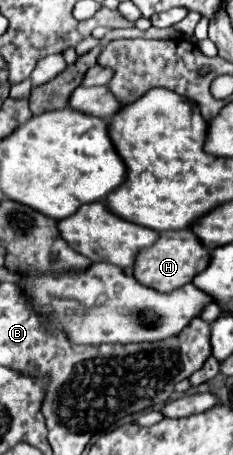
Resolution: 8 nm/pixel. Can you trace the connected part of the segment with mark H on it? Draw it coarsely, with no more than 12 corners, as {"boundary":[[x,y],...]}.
{"boundary":[[192,230],[160,232],[134,278],[158,292],[192,282],[210,250]]}

